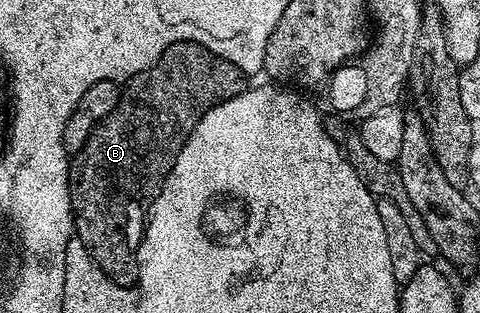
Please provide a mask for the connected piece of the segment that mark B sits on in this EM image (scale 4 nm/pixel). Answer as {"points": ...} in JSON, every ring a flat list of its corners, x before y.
{"points":[[187,40,169,46,152,68,132,76,113,114,89,134,71,169,74,235,113,282,131,288,139,283,139,244,149,209,177,154,201,118,217,104,245,91,245,74,233,62]]}

